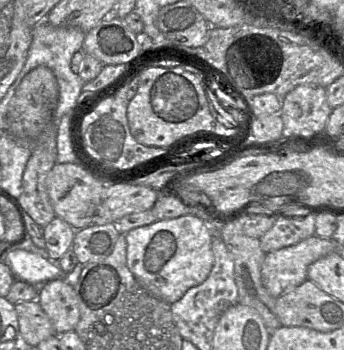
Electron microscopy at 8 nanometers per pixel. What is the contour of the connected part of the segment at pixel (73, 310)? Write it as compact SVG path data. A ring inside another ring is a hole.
M55 279L35 287L38 288L37 301L56 334L74 331L80 320L80 310L78 296L69 279Z

